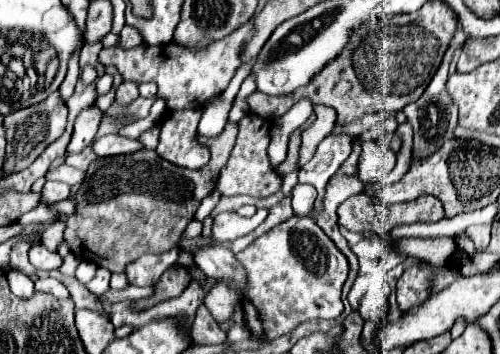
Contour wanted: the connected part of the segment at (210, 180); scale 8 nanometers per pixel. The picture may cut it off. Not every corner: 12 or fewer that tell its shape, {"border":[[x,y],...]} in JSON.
{"border":[[237,140],[201,170],[153,150],[93,160],[66,216],[79,260],[125,272],[177,246]]}

